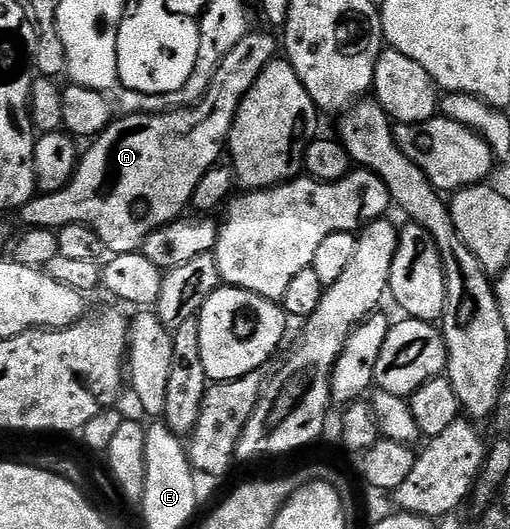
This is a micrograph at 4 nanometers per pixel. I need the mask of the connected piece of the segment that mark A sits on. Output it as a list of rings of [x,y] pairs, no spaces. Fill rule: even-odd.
[[[249,31],[244,37],[239,40],[237,47],[233,47],[233,51],[229,51],[221,59],[221,63],[217,67],[217,71],[213,75],[213,79],[209,83],[209,87],[205,91],[205,95],[195,104],[186,107],[176,107],[167,110],[166,113],[132,113],[130,115],[123,115],[123,118],[112,120],[111,126],[100,133],[98,137],[90,142],[91,145],[87,150],[82,150],[81,156],[78,158],[75,166],[75,171],[72,173],[67,185],[61,187],[61,191],[56,193],[39,193],[32,197],[29,203],[25,203],[21,210],[23,216],[24,226],[32,229],[53,229],[60,230],[67,225],[88,225],[91,230],[96,233],[101,239],[104,250],[110,251],[112,254],[116,253],[133,253],[142,250],[143,241],[150,233],[157,231],[157,227],[161,227],[165,223],[175,220],[184,212],[186,205],[192,204],[195,192],[197,191],[197,183],[201,183],[201,179],[210,171],[214,165],[220,164],[222,155],[224,156],[227,149],[227,137],[231,134],[233,127],[233,119],[235,112],[241,107],[241,99],[249,91],[249,87],[253,87],[253,83],[257,83],[257,75],[261,75],[261,71],[265,71],[265,67],[269,62],[276,60],[277,57],[277,41],[270,37],[267,33],[255,33]]]

